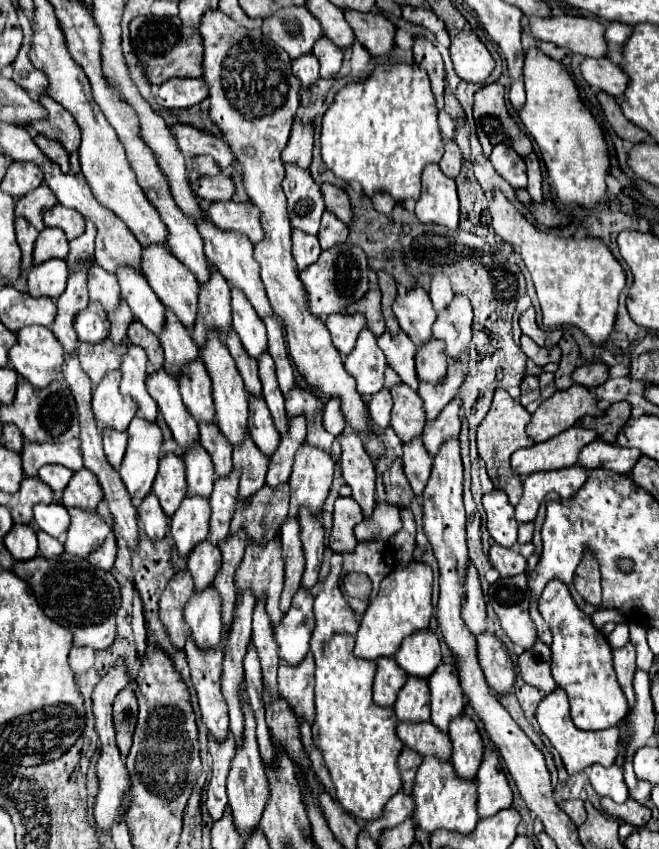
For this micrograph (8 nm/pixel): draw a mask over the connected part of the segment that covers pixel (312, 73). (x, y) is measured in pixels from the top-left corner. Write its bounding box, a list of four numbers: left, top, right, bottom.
[292,54,320,90]

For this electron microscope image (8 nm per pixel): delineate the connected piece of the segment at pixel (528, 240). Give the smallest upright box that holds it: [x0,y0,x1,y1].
[490,192,626,346]

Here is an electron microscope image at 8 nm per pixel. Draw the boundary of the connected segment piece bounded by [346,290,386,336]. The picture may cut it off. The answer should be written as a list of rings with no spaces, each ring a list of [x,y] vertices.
[[[368,290],[368,294],[358,300],[356,304],[352,304],[348,310],[348,314],[364,314],[368,320],[368,330],[372,330],[374,336],[382,336],[384,334],[384,318],[382,318],[382,308],[380,308],[380,292],[378,290]]]

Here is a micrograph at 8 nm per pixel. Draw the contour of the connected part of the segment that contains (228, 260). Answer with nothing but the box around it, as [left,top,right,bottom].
[198,214,276,318]

